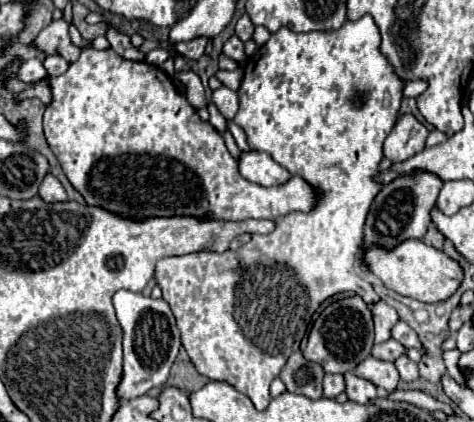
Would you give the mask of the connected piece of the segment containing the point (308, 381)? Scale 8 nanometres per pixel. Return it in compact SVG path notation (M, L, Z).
M300 350L288 358L284 370L280 372L280 378L292 394L302 394L312 400L322 398L324 370L320 364L306 360Z

